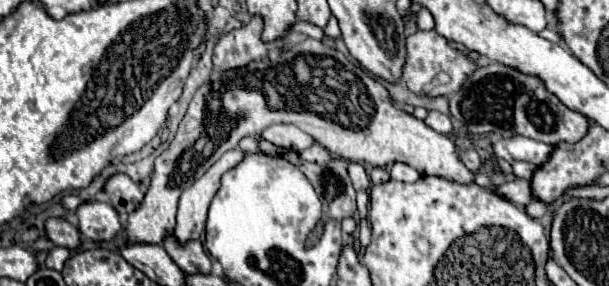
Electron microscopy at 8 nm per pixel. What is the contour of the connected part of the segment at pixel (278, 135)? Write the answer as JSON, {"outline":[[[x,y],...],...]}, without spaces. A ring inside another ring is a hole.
{"outline":[[[293,124],[269,126],[267,130],[263,130],[263,138],[279,148],[287,148],[287,150],[295,150],[295,152],[301,152],[315,144],[315,140],[309,134],[305,134],[303,130],[299,130]]]}

